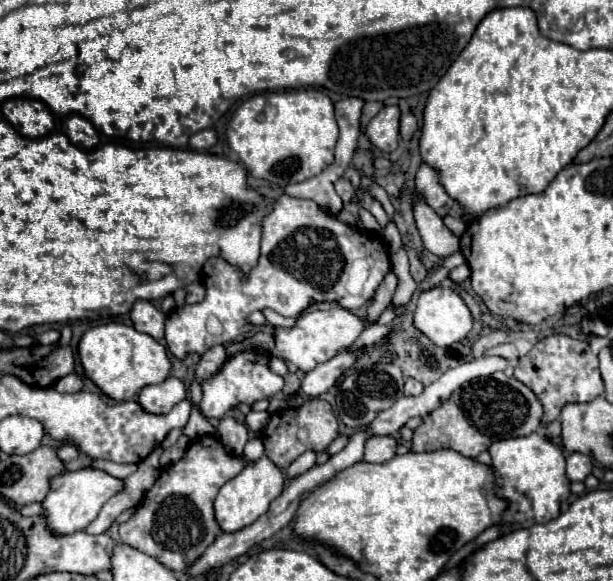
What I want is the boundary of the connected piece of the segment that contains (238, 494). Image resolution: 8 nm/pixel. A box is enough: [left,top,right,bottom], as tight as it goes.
[215,455,285,533]

